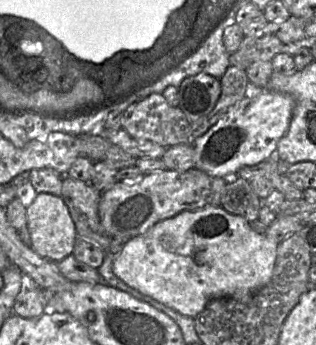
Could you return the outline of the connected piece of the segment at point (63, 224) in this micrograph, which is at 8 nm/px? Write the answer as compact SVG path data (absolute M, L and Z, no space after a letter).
M39 193L26 209L31 248L36 253L40 257L51 261L60 261L72 255L77 233L68 207L63 199L60 196Z

